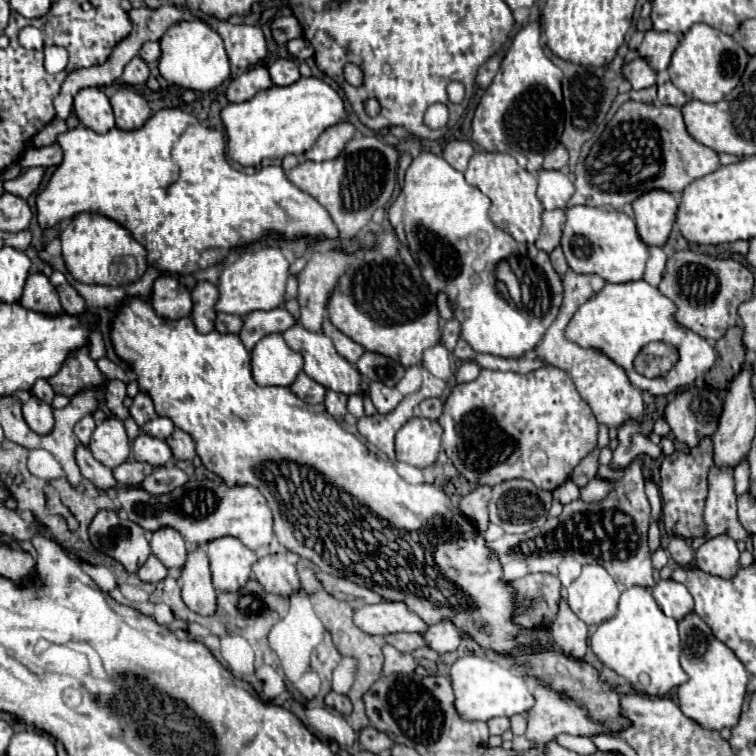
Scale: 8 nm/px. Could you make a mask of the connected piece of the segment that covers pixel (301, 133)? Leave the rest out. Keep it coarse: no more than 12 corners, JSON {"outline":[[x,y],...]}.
{"outline":[[320,78],[272,86],[220,116],[228,158],[304,154],[346,120]]}

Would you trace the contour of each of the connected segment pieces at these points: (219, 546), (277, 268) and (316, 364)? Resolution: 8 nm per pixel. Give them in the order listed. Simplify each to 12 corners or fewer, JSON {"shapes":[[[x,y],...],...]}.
{"shapes":[[[234,536],[210,540],[218,592],[242,588],[256,554]],[[258,244],[220,272],[218,312],[284,302],[288,260]],[[284,332],[304,372],[326,390],[364,394],[358,370],[322,332]]]}

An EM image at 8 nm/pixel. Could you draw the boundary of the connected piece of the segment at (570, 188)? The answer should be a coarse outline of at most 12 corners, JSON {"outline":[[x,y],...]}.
{"outline":[[562,170],[538,172],[538,200],[564,208],[574,180]]}

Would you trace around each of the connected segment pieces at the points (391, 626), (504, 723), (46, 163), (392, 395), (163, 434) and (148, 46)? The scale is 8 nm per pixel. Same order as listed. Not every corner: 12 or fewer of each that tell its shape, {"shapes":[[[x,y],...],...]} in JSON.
{"shapes":[[[402,602],[360,606],[358,628],[372,636],[424,634],[428,624]],[[510,718],[488,720],[490,734],[500,736],[510,728]],[[60,144],[30,148],[22,158],[22,168],[62,164]],[[370,382],[368,392],[380,414],[404,398],[396,388]],[[154,418],[142,430],[160,440],[172,434],[170,418]],[[146,42],[138,54],[146,62],[160,58],[160,44]]]}

